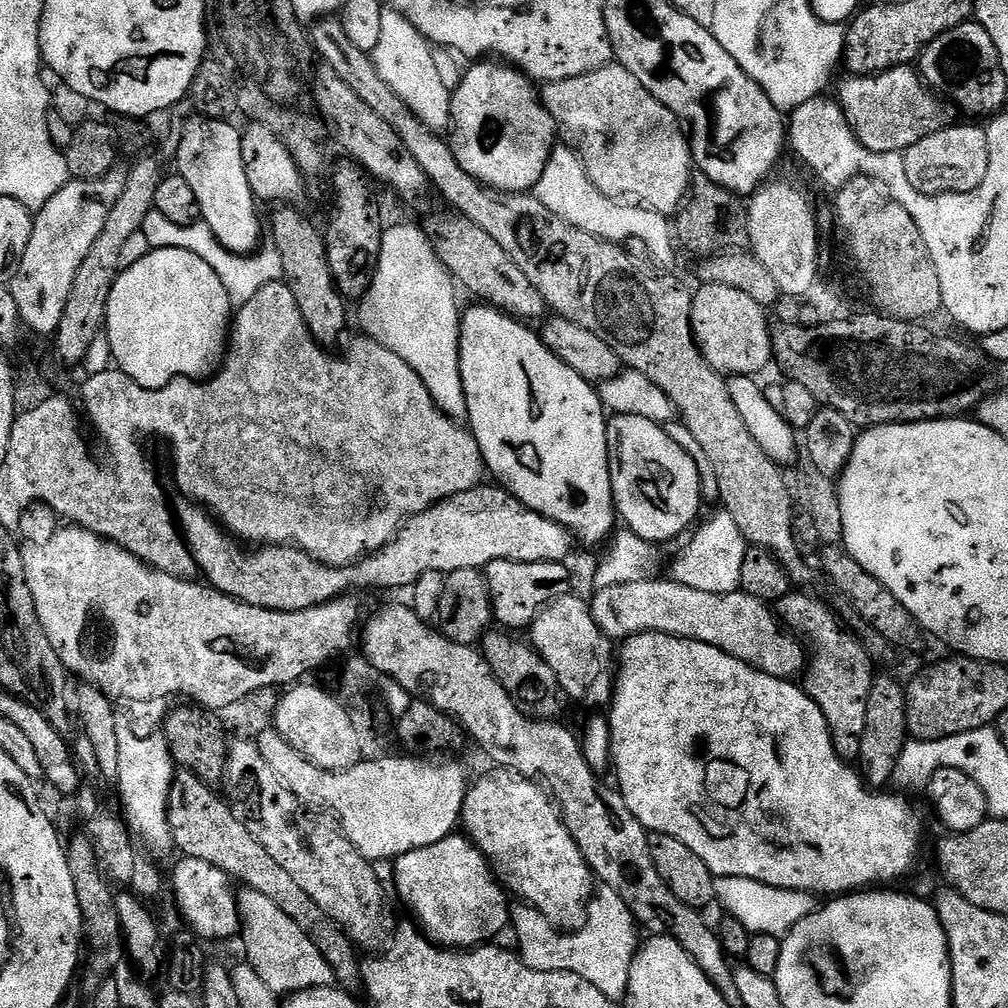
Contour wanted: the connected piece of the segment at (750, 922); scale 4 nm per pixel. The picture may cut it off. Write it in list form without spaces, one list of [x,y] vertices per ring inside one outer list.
[[[722,876],[716,880],[715,903],[724,907],[729,916],[738,918],[746,930],[756,934],[774,935],[779,938],[787,936],[789,930],[798,926],[802,918],[816,911],[818,900],[811,892],[798,890],[782,890],[774,886],[766,886],[762,882],[754,882],[750,878],[730,878]]]

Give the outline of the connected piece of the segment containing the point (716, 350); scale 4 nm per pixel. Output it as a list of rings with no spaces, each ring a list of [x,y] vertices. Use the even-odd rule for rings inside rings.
[[[700,284],[697,289],[692,297],[692,328],[699,353],[725,377],[759,377],[759,372],[774,360],[772,328],[765,309],[750,294],[742,294],[742,290],[733,290],[731,286]]]

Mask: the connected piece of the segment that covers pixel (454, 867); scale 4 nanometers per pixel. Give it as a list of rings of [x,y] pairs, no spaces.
[[[453,834],[438,840],[434,846],[422,846],[422,850],[410,850],[394,862],[396,868],[396,892],[400,900],[413,912],[415,923],[433,944],[449,950],[467,950],[487,945],[500,931],[510,924],[510,900],[487,858],[464,834]]]

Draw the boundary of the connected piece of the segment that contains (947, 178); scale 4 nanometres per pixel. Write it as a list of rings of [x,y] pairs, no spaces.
[[[964,122],[968,124],[953,123],[951,126],[938,130],[934,134],[926,134],[926,138],[922,138],[922,142],[914,142],[914,146],[910,146],[902,153],[906,162],[906,178],[910,178],[910,186],[914,186],[914,190],[918,190],[927,196],[945,196],[951,192],[973,192],[978,186],[982,186],[982,182],[986,178],[986,170],[990,166],[990,146],[988,145],[988,133],[983,127],[979,128],[979,123]]]

